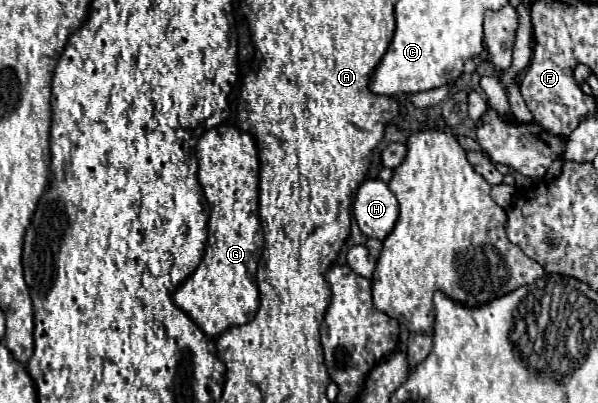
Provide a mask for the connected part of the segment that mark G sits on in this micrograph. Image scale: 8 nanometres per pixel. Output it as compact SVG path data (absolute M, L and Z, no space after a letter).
M229 124L215 126L197 142L197 160L197 176L211 206L209 238L201 264L173 292L173 302L209 338L217 338L231 326L251 322L259 308L255 272L263 254L263 230L259 222L259 158L255 138Z

